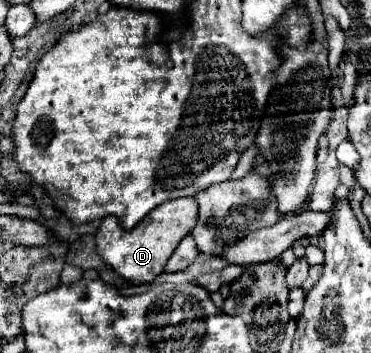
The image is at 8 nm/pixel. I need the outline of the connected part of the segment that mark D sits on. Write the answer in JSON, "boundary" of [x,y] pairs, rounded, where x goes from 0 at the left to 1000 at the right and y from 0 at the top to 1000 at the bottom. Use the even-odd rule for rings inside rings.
{"boundary":[[[485,561],[485,567],[442,572],[426,589],[415,589],[388,623],[377,623],[377,635],[367,635],[356,652],[334,652],[307,612],[291,612],[275,623],[259,657],[264,720],[280,731],[291,754],[302,754],[345,799],[361,805],[410,799],[426,776],[437,776],[442,748],[464,725],[485,680],[518,657],[528,623],[534,623],[528,561]]]}

